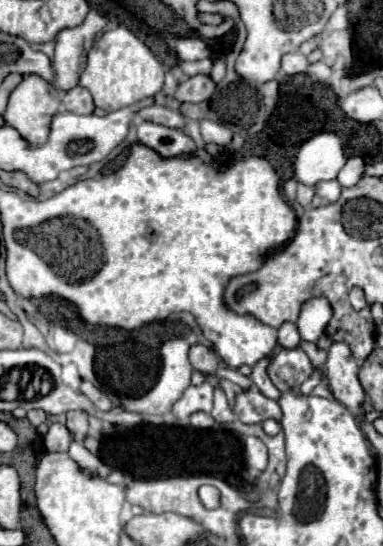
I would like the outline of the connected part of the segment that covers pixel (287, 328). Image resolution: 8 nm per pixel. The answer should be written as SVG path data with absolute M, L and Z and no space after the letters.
M284 323L278 329L278 343L282 349L296 349L300 345L300 335L294 323Z

